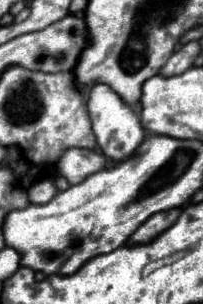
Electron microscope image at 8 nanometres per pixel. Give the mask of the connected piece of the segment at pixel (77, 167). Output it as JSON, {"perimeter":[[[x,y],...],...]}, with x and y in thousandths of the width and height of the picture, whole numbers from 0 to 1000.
{"perimeter":[[[320,490],[291,530],[271,536],[281,576],[320,582],[350,609],[399,602],[429,576],[458,576],[517,549],[517,516],[448,490]]]}

